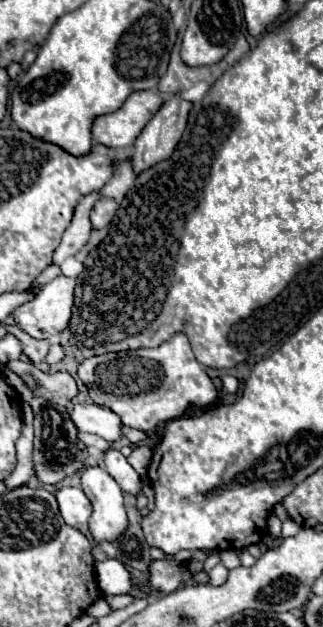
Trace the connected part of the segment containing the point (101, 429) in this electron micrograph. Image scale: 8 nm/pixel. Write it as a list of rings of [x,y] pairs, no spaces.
[[[82,403],[82,405],[76,405],[70,413],[72,413],[74,425],[84,433],[100,435],[110,443],[116,443],[124,437],[120,417],[102,405]]]

